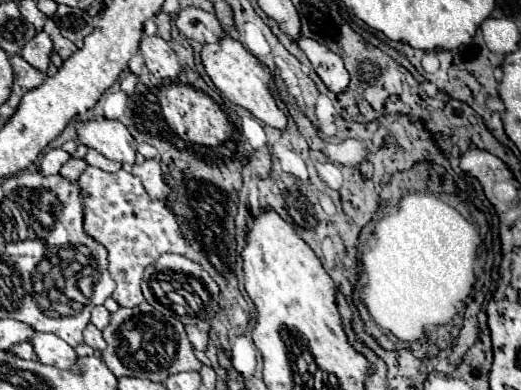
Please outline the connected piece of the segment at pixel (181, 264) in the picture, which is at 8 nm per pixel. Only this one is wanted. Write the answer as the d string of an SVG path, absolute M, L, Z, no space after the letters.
M161 255L159 261L157 261L157 267L163 267L163 269L169 269L173 273L187 273L187 275L193 275L197 277L199 281L213 281L209 277L209 273L201 267L201 263L193 261L193 259L187 259L183 255Z

